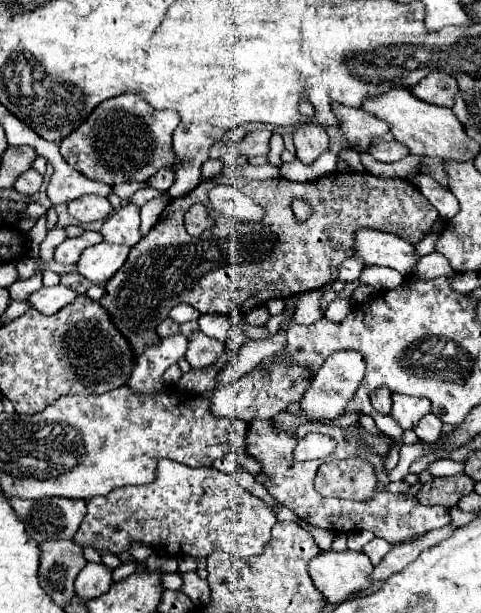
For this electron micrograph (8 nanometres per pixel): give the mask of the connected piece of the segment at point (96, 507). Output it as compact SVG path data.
M160 460L156 482L116 488L108 496L90 498L86 508L86 518L74 534L74 542L82 548L90 546L98 552L110 552L116 556L128 552L134 542L140 542L170 556L208 556L216 550L222 550L236 558L250 558L264 552L264 546L270 542L270 530L276 524L276 516L270 512L270 508L260 498L240 488L230 474L218 472L214 468L188 468L186 464L172 460Z

